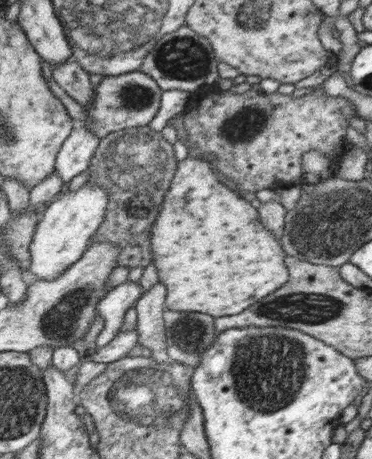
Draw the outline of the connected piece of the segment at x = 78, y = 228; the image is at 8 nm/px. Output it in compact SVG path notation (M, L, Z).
M97 183L83 184L76 191L61 193L51 205L40 210L39 221L29 249L31 262L27 270L37 279L51 280L59 278L67 268L82 257L88 248L91 236L99 229L104 220L109 201L107 190Z

